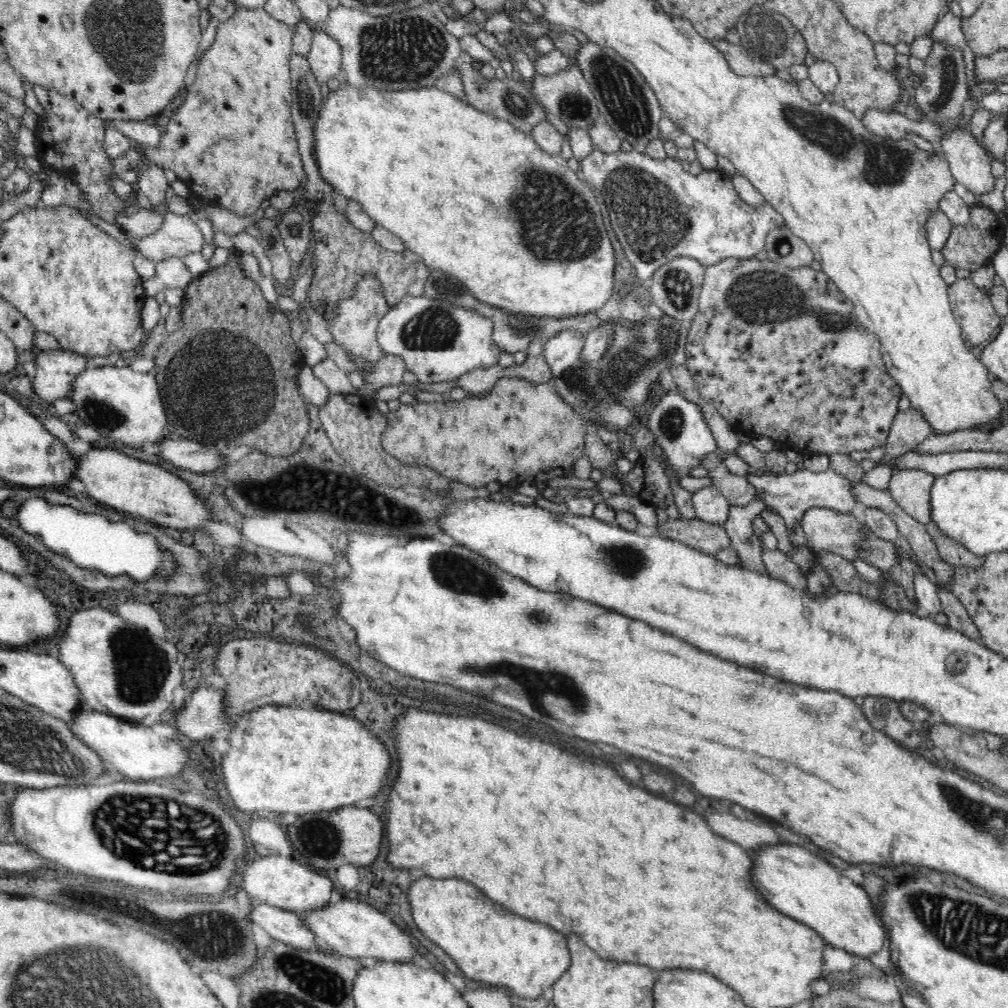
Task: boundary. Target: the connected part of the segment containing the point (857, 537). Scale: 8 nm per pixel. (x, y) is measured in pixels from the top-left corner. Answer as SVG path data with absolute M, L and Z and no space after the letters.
M812 507L804 512L800 522L802 522L802 531L806 535L806 541L808 541L807 548L812 554L816 554L818 550L830 550L850 562L860 559L860 550L862 550L860 546L866 544L870 536L859 512L844 513L834 509Z

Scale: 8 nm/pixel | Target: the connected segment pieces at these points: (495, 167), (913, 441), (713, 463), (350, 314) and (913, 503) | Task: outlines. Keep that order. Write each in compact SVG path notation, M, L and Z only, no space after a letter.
M344 82L336 91L330 91L324 100L326 102L322 103L322 112L316 124L316 159L322 178L330 181L330 186L333 186L341 200L355 200L377 225L402 239L405 248L422 258L430 270L446 272L460 279L474 298L514 315L531 318L580 316L606 304L614 288L614 250L606 234L608 230L604 224L600 200L597 200L599 195L592 186L584 182L579 173L568 167L568 161L561 155L548 154L534 142L529 133L434 87L382 92L375 88L351 87Z
M915 410L899 411L891 421L890 432L886 438L886 452L898 457L912 451L916 445L932 434L930 426L923 422L921 414Z
M712 452L701 460L702 466L708 470L708 475L715 486L726 498L730 505L744 506L754 498L759 498L756 487L746 479L728 471L723 463L724 454Z
M366 280L366 284L362 284L362 292L358 292L358 296L352 296L341 304L340 313L337 316L337 323L329 328L334 341L341 346L349 356L359 356L367 362L378 362L380 358L384 358L382 350L379 350L377 342L375 342L376 326L380 322L380 317L390 310L391 305L382 304L382 300L378 300L378 296L374 296L374 292L366 292L366 288L378 288L378 284L370 284L370 280Z
M920 469L899 470L890 478L887 490L906 514L927 525L930 522L928 493L934 480L934 475Z

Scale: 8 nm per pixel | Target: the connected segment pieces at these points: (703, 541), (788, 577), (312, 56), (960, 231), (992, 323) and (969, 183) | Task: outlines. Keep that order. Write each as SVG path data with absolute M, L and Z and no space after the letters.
M669 519L665 524L659 523L659 536L676 540L704 554L716 555L723 549L731 547L729 535L723 524L710 524L699 520Z
M764 548L762 550L762 561L771 578L780 579L788 586L792 586L794 590L800 590L800 592L807 589L807 574L802 573L799 566L792 562L787 554L778 549L770 551Z
M318 26L313 33L307 60L319 86L326 85L328 80L334 79L339 74L341 58L339 44L326 34L322 26Z
M973 205L969 207L969 213L970 218L966 224L953 226L941 252L954 268L976 271L991 262L992 254L998 252L1003 244L1005 226L989 207Z
M970 277L956 278L956 282L947 289L951 309L967 344L983 344L1002 328L1003 321L996 313L989 293L980 291Z
M956 122L945 126L950 131L940 141L940 150L955 183L964 185L977 197L992 192L997 178L992 176L991 160L985 149L968 129L958 128Z

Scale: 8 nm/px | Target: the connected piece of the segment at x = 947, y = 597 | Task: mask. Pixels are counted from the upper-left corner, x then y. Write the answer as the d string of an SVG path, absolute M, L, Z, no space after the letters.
M941 581L941 585L937 588L938 597L941 601L941 610L948 617L947 625L950 628L960 631L962 634L968 636L968 638L981 640L981 635L978 635L977 626L975 622L970 618L968 611L960 603L960 600L948 590L948 587L944 586Z

